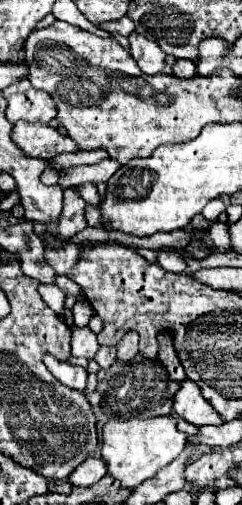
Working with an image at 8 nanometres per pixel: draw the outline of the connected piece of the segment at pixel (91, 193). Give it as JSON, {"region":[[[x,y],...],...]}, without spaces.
{"region":[[[84,182],[84,184],[76,186],[76,192],[78,192],[80,198],[84,198],[88,204],[94,204],[94,206],[100,204],[100,196],[98,196],[96,184],[92,184],[92,182]]]}

